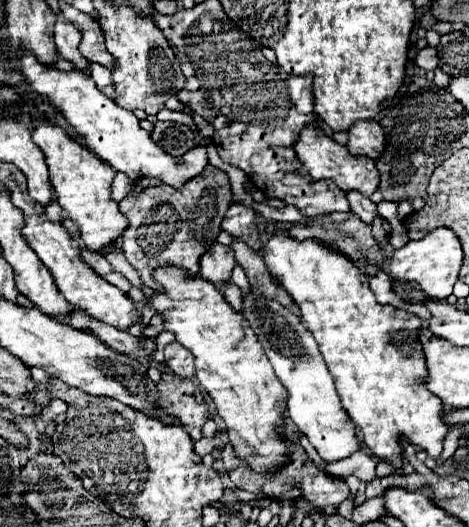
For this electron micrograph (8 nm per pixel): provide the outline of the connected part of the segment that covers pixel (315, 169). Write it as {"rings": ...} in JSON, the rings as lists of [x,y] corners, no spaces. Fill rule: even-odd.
{"rings":[[[313,123],[305,125],[297,143],[295,143],[297,157],[301,161],[301,171],[305,175],[311,175],[313,179],[331,179],[341,191],[357,189],[363,195],[371,195],[379,187],[379,171],[375,171],[375,161],[363,155],[351,155],[345,145],[339,145],[331,137],[327,137],[321,129],[317,129]]]}

